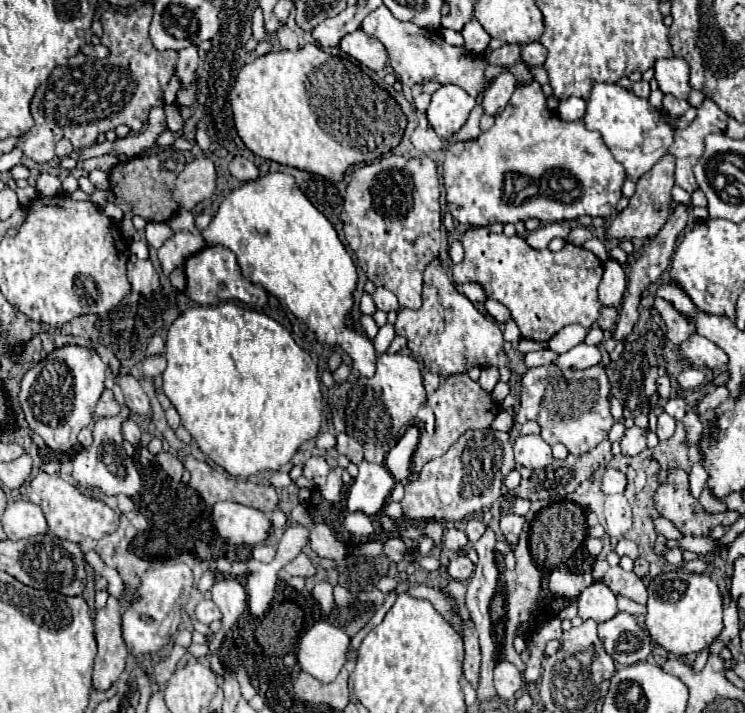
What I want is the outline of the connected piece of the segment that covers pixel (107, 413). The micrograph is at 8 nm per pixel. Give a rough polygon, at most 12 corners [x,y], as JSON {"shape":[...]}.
{"shape":[[105,389],[97,401],[97,417],[119,415],[119,403],[113,393]]}

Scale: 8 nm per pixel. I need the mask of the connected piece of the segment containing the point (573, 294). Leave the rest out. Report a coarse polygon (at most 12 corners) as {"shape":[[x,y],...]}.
{"shape":[[471,227],[457,285],[503,303],[523,339],[599,317],[603,263]]}

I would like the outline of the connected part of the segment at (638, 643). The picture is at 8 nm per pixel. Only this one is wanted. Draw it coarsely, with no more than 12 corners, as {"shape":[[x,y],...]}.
{"shape":[[629,613],[599,625],[617,665],[651,655],[651,637]]}

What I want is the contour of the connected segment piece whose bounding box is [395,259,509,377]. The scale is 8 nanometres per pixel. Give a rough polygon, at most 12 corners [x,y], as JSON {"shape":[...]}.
{"shape":[[439,259],[397,335],[441,377],[509,371],[499,325],[455,289]]}

